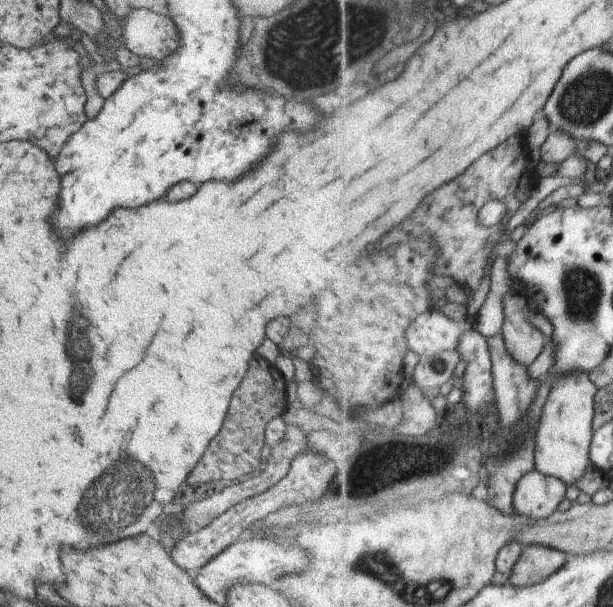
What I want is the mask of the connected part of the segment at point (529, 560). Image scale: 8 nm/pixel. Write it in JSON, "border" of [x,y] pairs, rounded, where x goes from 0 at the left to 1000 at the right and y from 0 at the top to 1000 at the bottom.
{"border":[[[883,896],[855,900],[848,919],[830,947],[830,960],[860,967],[878,962],[909,944],[925,924],[922,909]]]}

